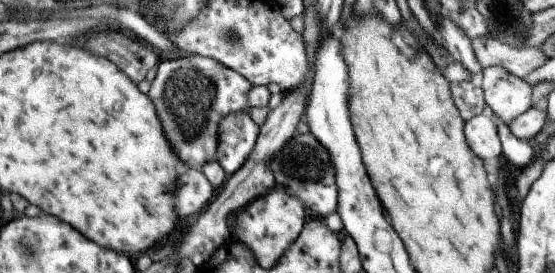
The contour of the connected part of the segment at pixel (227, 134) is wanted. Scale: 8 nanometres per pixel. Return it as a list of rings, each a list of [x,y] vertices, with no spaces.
[[[234,114],[222,121],[217,160],[230,176],[235,174],[251,156],[260,132],[261,127],[250,114]]]

